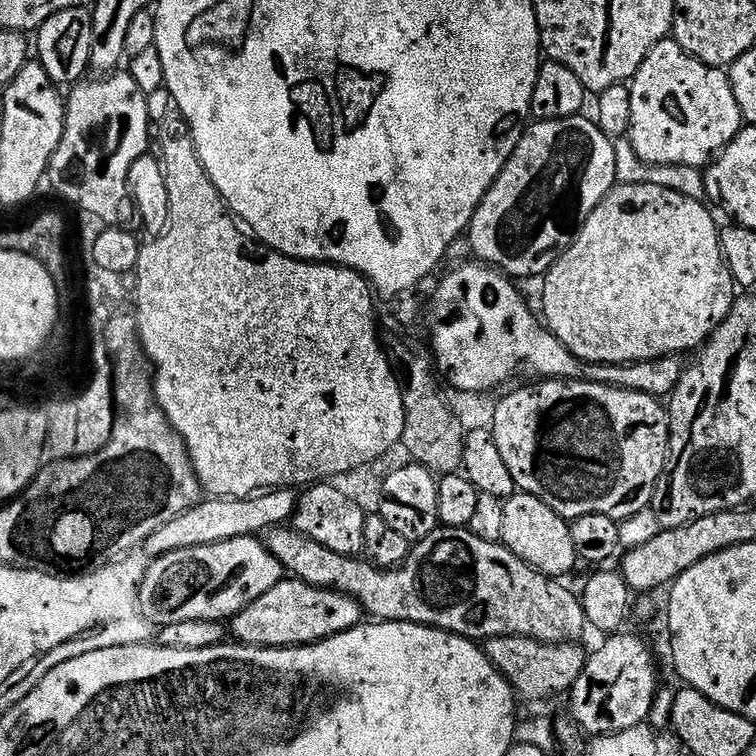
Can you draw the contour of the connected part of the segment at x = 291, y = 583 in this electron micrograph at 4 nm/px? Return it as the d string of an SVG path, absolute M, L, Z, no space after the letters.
M304 579L280 580L266 595L252 601L232 618L231 637L245 647L282 648L316 643L338 633L357 629L361 625L359 622L364 612L360 601L342 590L322 589L314 587Z

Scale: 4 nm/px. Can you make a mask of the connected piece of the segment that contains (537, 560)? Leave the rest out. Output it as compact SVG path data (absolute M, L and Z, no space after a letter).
M517 491L515 496L503 501L504 517L500 531L502 543L515 556L522 558L531 568L543 572L549 578L560 576L578 564L574 542L570 538L570 524L559 516L546 502L542 502L529 492Z

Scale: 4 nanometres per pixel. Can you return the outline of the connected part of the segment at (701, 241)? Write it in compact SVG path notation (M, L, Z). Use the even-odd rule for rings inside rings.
M640 182L633 183L617 183L609 190L605 196L604 201L594 209L590 214L590 218L586 218L586 222L580 228L580 233L577 234L575 242L557 258L551 269L546 272L543 277L544 280L544 312L542 311L543 319L546 321L547 327L551 329L553 335L557 337L564 344L577 359L585 364L603 364L606 360L628 360L634 363L640 363L643 360L664 359L665 357L675 357L680 352L688 352L691 348L693 350L699 349L711 337L712 333L716 331L716 327L720 325L726 317L730 315L734 308L734 300L732 304L732 288L734 289L733 277L730 275L729 269L722 263L722 249L721 237L718 235L718 225L712 221L712 216L699 204L696 200L687 200L684 196L679 196L676 192L667 192L664 188L659 188L656 184L640 184Z

